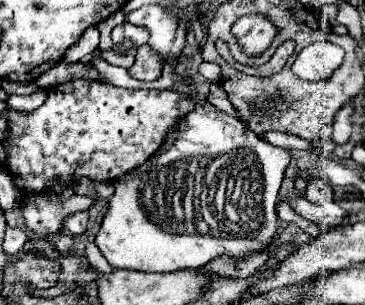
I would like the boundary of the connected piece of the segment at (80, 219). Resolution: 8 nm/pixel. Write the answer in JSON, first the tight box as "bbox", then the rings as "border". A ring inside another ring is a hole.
{"bbox":[64,212,88,236],"border":[[[88,212],[72,214],[64,222],[64,230],[70,230],[74,236],[78,236],[78,234],[82,234],[86,230],[86,222],[88,222]]]}

